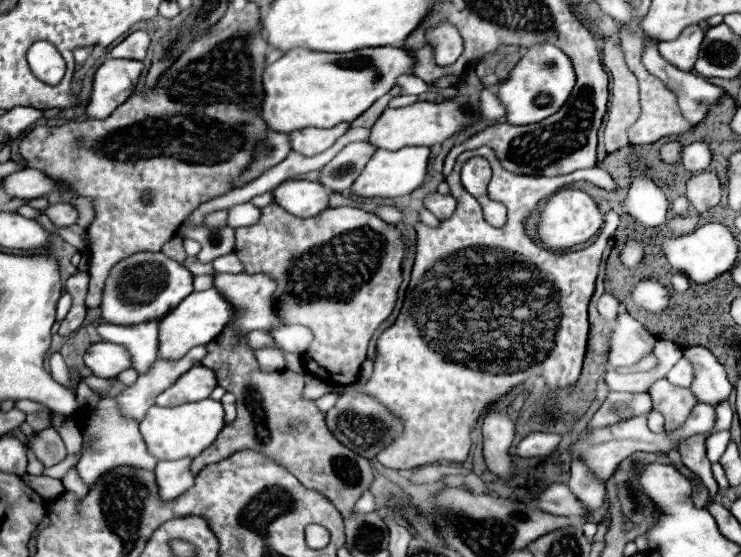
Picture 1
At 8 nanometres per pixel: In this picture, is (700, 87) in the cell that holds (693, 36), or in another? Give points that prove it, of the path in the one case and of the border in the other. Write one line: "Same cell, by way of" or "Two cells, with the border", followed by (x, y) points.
Two cells, with the border (659, 41), (658, 50), (661, 52), (663, 59), (667, 60), (667, 63), (683, 71), (694, 71)

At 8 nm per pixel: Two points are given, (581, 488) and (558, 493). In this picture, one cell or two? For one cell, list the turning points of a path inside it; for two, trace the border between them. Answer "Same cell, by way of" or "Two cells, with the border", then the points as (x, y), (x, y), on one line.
Two cells, with the border (567, 483), (568, 488), (570, 488), (570, 490), (572, 491), (572, 494), (574, 494), (574, 496), (581, 502), (581, 505), (583, 505), (586, 516)

